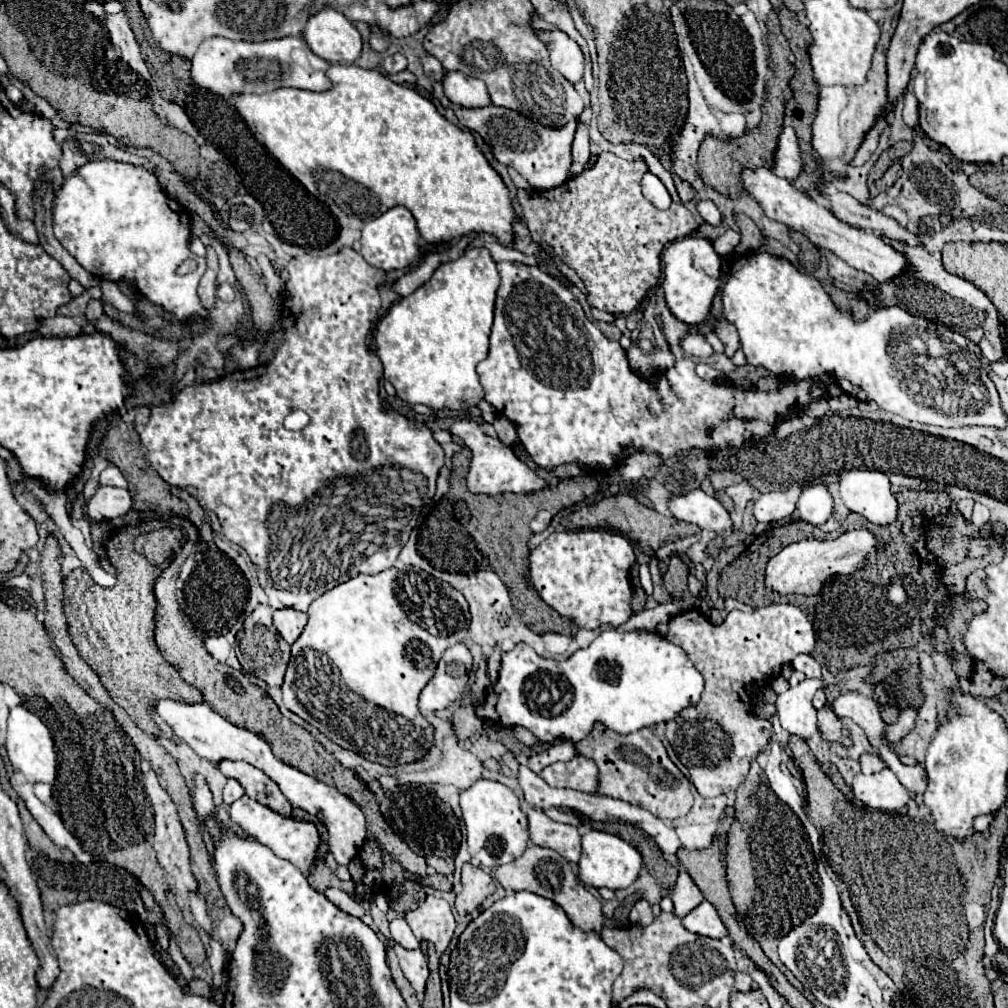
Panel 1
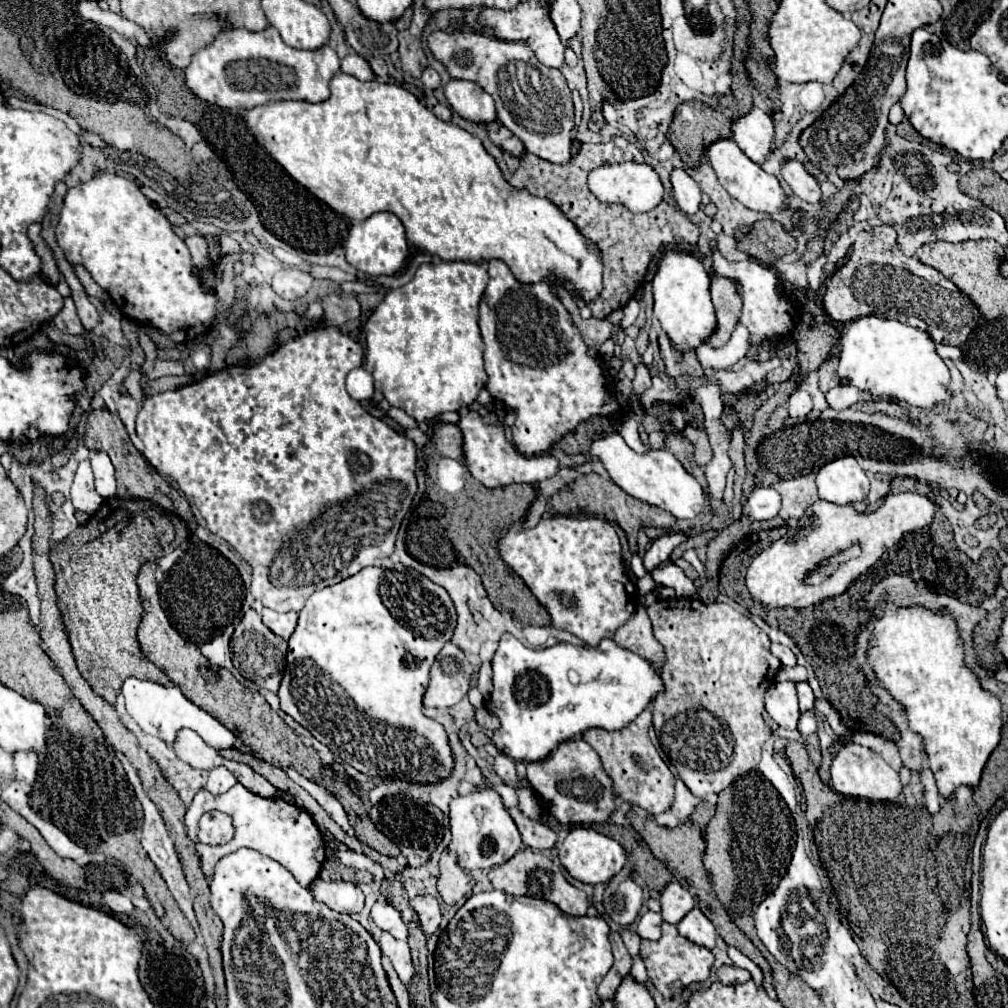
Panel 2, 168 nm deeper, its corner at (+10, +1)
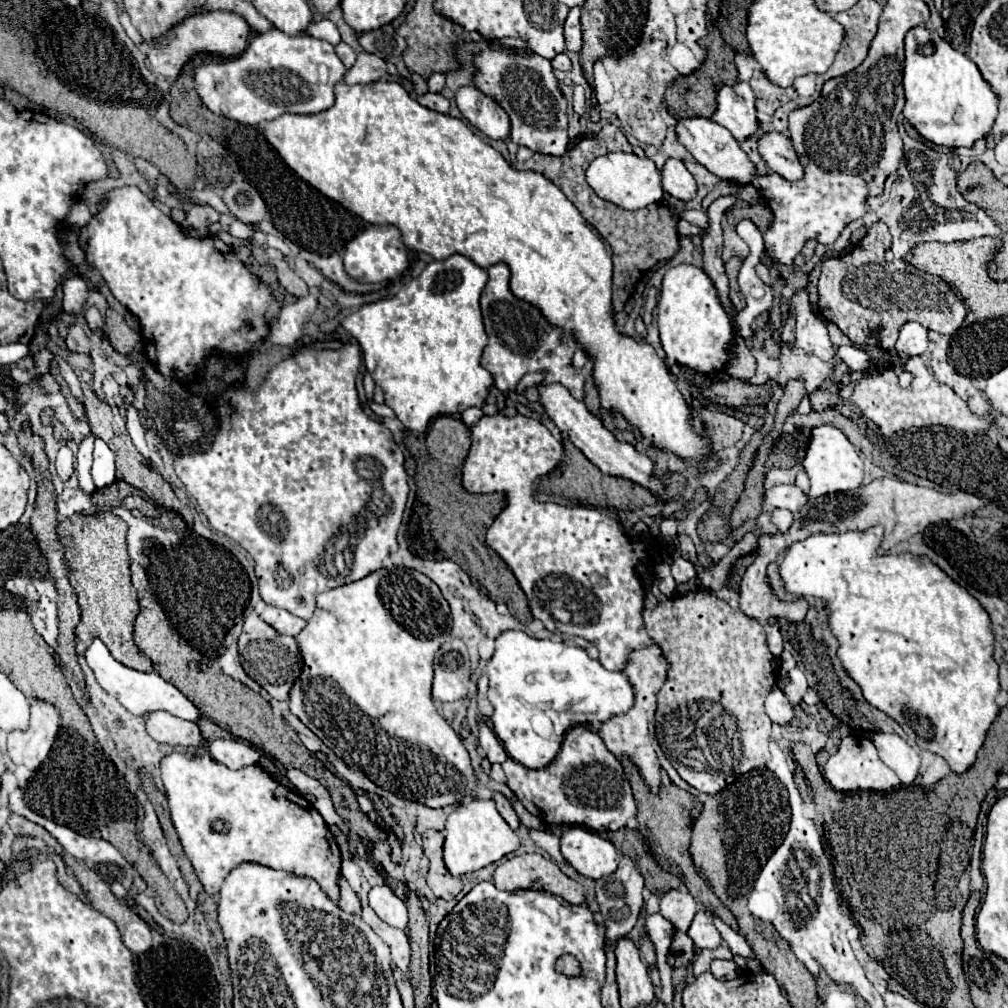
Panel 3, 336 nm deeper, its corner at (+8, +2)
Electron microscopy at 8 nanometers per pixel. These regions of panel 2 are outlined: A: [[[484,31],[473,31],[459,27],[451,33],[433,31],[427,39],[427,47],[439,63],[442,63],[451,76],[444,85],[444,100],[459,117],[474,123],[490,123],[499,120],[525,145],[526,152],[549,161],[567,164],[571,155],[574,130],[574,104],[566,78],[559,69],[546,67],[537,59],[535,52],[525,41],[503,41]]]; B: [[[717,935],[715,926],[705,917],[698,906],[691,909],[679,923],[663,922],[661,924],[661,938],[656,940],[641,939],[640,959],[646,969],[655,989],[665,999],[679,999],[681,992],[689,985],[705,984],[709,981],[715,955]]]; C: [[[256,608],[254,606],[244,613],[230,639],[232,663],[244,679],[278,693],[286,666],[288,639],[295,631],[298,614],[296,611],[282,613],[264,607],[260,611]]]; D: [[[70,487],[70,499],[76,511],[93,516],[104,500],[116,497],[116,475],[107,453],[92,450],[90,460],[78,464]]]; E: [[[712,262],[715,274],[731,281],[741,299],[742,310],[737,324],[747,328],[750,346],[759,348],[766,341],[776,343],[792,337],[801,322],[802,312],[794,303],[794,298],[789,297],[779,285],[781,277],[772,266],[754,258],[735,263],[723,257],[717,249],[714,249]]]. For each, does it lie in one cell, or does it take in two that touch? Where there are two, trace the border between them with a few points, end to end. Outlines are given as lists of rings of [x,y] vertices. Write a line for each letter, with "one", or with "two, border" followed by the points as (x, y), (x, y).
A: two, border (452, 78), (462, 78), (476, 82), (492, 98), (498, 119)
B: two, border (676, 925), (676, 929), (682, 936), (712, 950)
C: two, border (259, 611), (262, 622), (278, 636), (287, 640)
D: two, border (90, 460), (94, 488), (104, 499)
E: one

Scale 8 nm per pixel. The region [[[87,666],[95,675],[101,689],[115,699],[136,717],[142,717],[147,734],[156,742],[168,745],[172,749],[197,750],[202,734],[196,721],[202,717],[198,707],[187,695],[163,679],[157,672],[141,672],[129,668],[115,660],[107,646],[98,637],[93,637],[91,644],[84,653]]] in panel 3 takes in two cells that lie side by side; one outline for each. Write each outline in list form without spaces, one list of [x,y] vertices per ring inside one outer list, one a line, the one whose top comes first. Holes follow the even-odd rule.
[[[98,637],[92,638],[91,644],[85,650],[84,660],[95,675],[95,681],[98,682],[101,689],[110,694],[111,697],[115,697],[128,712],[136,717],[154,713],[156,710],[166,710],[167,713],[173,714],[175,717],[191,722],[196,722],[202,717],[194,702],[191,702],[187,695],[183,695],[182,691],[173,686],[171,682],[167,682],[155,671],[141,672],[121,664],[121,662],[113,658],[107,646]]]
[[[166,710],[144,714],[142,719],[147,734],[156,742],[185,751],[197,750],[200,745],[202,734],[196,722],[175,717]]]

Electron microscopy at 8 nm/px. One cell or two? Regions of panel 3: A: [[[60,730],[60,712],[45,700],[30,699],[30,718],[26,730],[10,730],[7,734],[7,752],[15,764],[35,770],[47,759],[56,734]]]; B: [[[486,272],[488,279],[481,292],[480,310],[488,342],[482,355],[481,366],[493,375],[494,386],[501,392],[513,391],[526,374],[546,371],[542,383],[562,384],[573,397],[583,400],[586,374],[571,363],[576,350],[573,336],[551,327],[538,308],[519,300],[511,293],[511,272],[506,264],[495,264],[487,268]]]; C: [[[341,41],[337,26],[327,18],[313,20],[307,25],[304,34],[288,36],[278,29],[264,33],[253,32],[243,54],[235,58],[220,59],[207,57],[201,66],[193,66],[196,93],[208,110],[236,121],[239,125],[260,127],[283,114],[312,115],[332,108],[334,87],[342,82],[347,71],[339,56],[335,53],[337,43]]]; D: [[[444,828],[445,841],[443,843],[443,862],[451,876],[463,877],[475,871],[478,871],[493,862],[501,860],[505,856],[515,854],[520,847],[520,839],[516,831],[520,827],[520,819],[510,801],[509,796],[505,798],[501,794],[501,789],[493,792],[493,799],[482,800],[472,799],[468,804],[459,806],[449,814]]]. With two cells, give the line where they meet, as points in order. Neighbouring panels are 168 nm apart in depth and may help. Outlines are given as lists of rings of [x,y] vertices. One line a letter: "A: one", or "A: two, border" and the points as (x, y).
A: one
B: one
C: two, border (304, 33), (306, 32), (309, 35), (326, 40), (333, 45)
D: two, border (493, 799), (498, 813), (515, 831)

